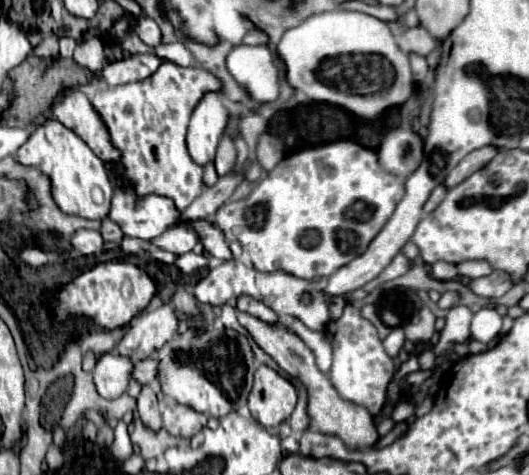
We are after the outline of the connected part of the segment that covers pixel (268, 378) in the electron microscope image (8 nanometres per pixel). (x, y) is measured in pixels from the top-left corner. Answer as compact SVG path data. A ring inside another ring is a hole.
M258 366L248 396L250 414L258 424L270 428L288 420L296 406L296 398L294 386L284 376L268 366Z

